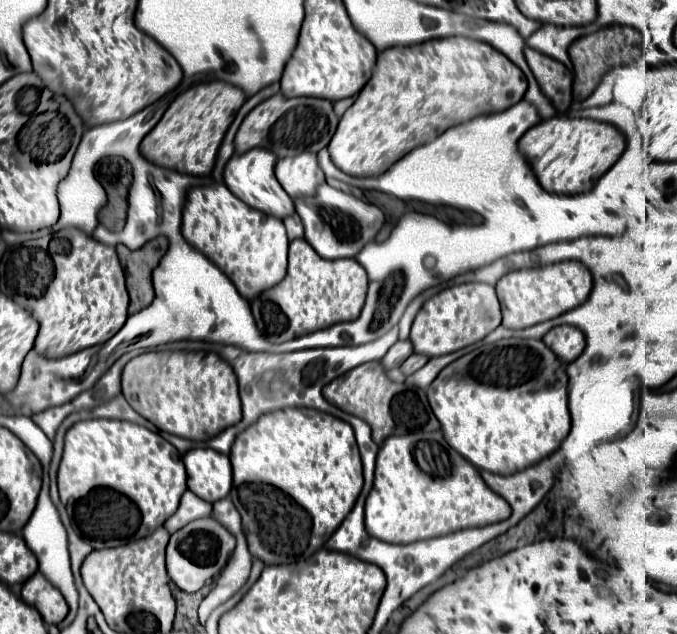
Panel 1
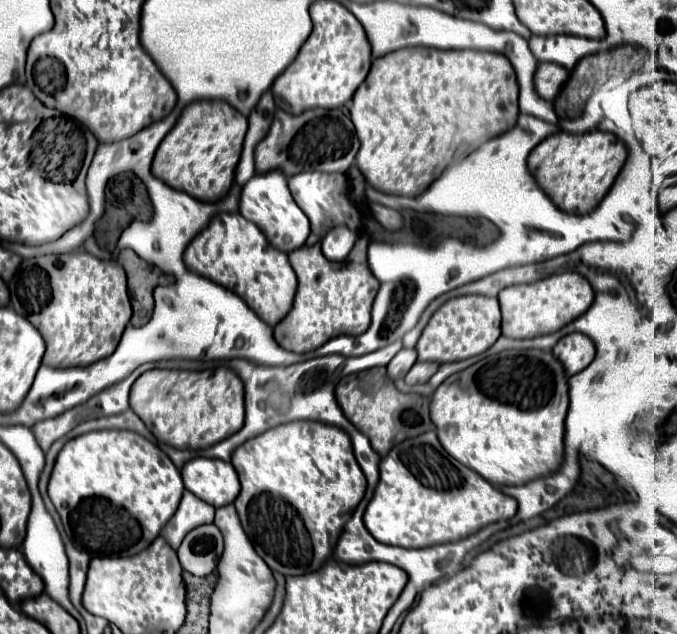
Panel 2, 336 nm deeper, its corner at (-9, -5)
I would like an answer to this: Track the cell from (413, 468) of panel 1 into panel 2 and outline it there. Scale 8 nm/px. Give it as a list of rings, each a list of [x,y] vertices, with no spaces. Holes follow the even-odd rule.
[[[434,431],[422,433],[414,439],[406,439],[390,449],[390,453],[380,461],[380,483],[374,491],[372,501],[366,507],[364,523],[374,539],[390,545],[404,548],[424,548],[438,543],[460,541],[468,535],[474,535],[478,529],[502,521],[512,519],[518,511],[518,501],[514,497],[504,495],[496,487],[492,487],[484,477],[454,461],[442,445]]]

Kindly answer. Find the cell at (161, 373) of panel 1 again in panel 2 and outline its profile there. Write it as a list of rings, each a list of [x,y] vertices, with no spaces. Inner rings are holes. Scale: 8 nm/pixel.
[[[152,369],[142,373],[130,389],[130,407],[144,425],[154,433],[160,443],[172,445],[176,449],[208,449],[210,445],[234,435],[244,425],[244,389],[240,377],[230,369],[210,369],[210,371],[168,371]]]

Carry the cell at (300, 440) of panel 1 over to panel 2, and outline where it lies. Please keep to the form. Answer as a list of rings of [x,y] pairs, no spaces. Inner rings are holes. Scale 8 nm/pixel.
[[[284,423],[242,443],[232,453],[232,465],[242,483],[242,491],[234,505],[256,553],[270,565],[272,571],[278,571],[286,577],[318,571],[334,553],[346,521],[352,517],[366,491],[366,477],[354,459],[350,437],[346,437],[342,429],[326,423]]]

